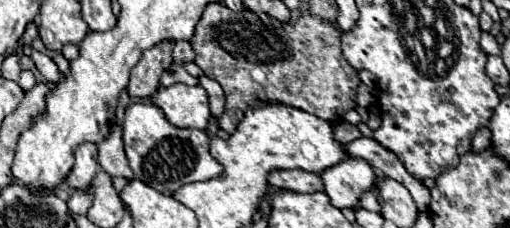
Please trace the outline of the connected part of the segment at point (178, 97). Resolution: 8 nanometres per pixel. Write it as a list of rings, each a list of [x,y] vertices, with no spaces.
[[[176,83],[170,87],[158,87],[152,101],[164,111],[166,119],[176,127],[192,127],[204,131],[208,125],[208,95],[200,85],[188,87]]]

